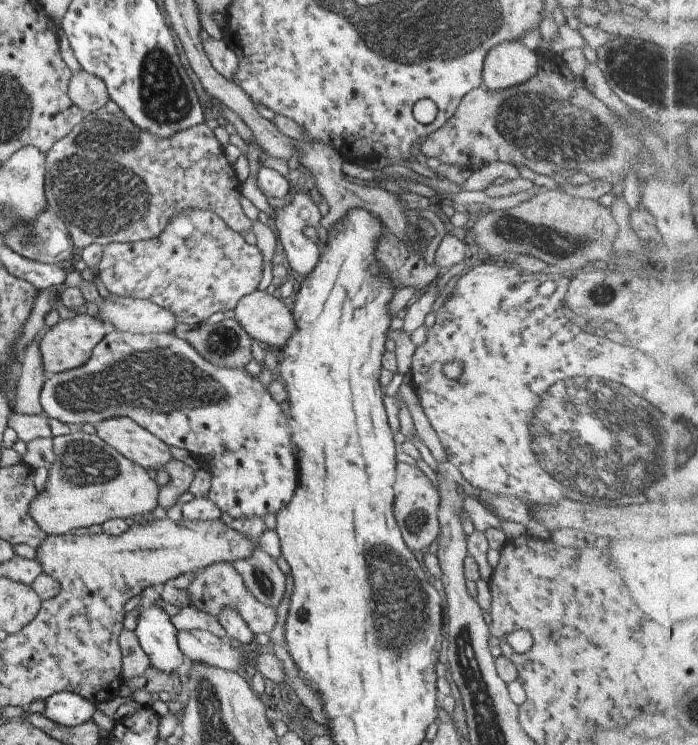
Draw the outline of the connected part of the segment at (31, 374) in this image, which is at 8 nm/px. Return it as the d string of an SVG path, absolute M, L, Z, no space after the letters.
M35 338L21 351L17 362L17 386L13 396L13 410L16 414L42 415L39 394L48 375L43 371L39 346Z

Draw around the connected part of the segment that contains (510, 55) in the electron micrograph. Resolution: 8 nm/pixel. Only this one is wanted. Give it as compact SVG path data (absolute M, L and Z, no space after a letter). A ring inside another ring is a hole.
M519 39L495 44L483 60L481 85L486 90L497 91L523 84L537 73L537 55Z

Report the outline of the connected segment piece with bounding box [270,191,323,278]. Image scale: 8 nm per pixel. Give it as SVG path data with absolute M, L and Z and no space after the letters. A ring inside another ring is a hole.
M299 191L294 195L288 205L282 208L273 208L275 214L273 214L273 218L270 219L270 224L276 236L279 238L279 243L281 244L281 248L283 248L288 266L299 275L302 275L303 278L315 268L319 258L316 244L313 244L311 240L305 238L301 230L303 230L305 226L317 227L323 213L323 207L316 206L316 204L312 202L308 192L307 194L305 193L306 192Z

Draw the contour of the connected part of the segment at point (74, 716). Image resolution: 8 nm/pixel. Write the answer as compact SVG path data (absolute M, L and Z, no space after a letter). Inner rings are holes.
M55 692L45 700L43 716L55 724L75 727L91 719L95 704L71 692Z

